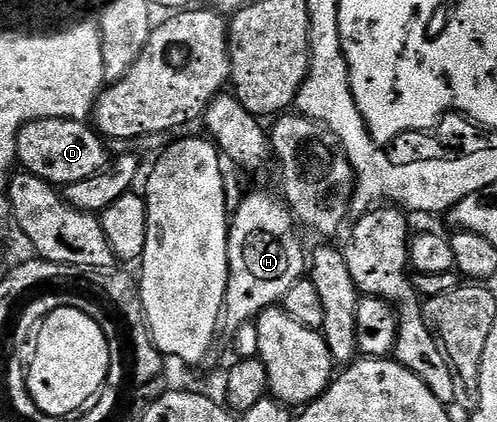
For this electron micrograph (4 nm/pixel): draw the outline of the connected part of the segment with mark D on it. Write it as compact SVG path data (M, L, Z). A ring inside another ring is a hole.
M42 118L20 127L20 133L16 135L16 160L27 175L42 178L53 186L67 186L105 171L110 164L107 146L105 137L91 123L66 118Z

